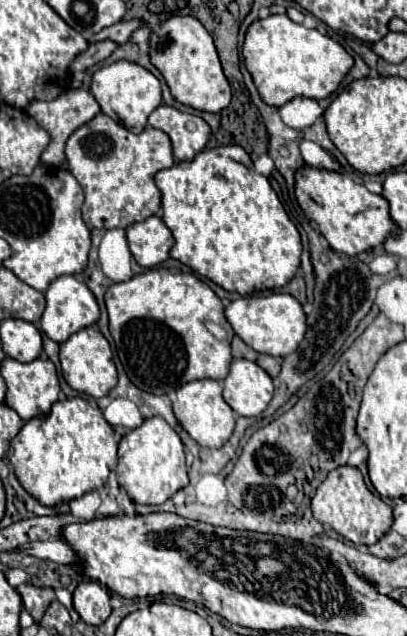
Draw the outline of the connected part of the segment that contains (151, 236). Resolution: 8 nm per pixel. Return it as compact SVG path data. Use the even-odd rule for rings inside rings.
M157 215L129 225L125 233L131 255L141 267L155 267L163 263L169 257L169 249L175 243L171 231Z

